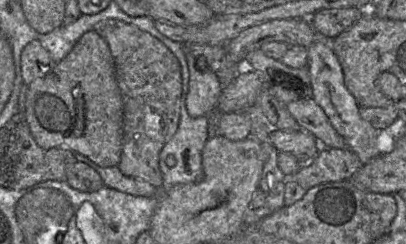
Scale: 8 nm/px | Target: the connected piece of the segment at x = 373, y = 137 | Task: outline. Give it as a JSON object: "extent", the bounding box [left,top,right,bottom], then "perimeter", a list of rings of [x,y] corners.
{"extent":[307,38,379,164],"perimeter":[[[322,38],[307,47],[307,67],[310,73],[308,96],[323,109],[332,126],[344,138],[347,148],[354,152],[363,164],[379,155],[376,147],[379,130],[360,117],[359,105],[345,86],[342,67],[331,47],[332,40]]]}

